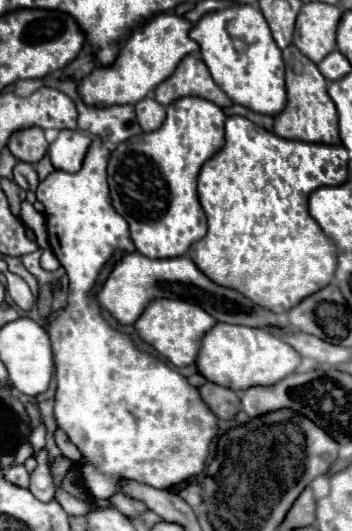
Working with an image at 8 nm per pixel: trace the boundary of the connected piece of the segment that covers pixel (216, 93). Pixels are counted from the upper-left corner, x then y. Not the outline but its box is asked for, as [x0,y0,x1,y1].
[154,53,232,107]

